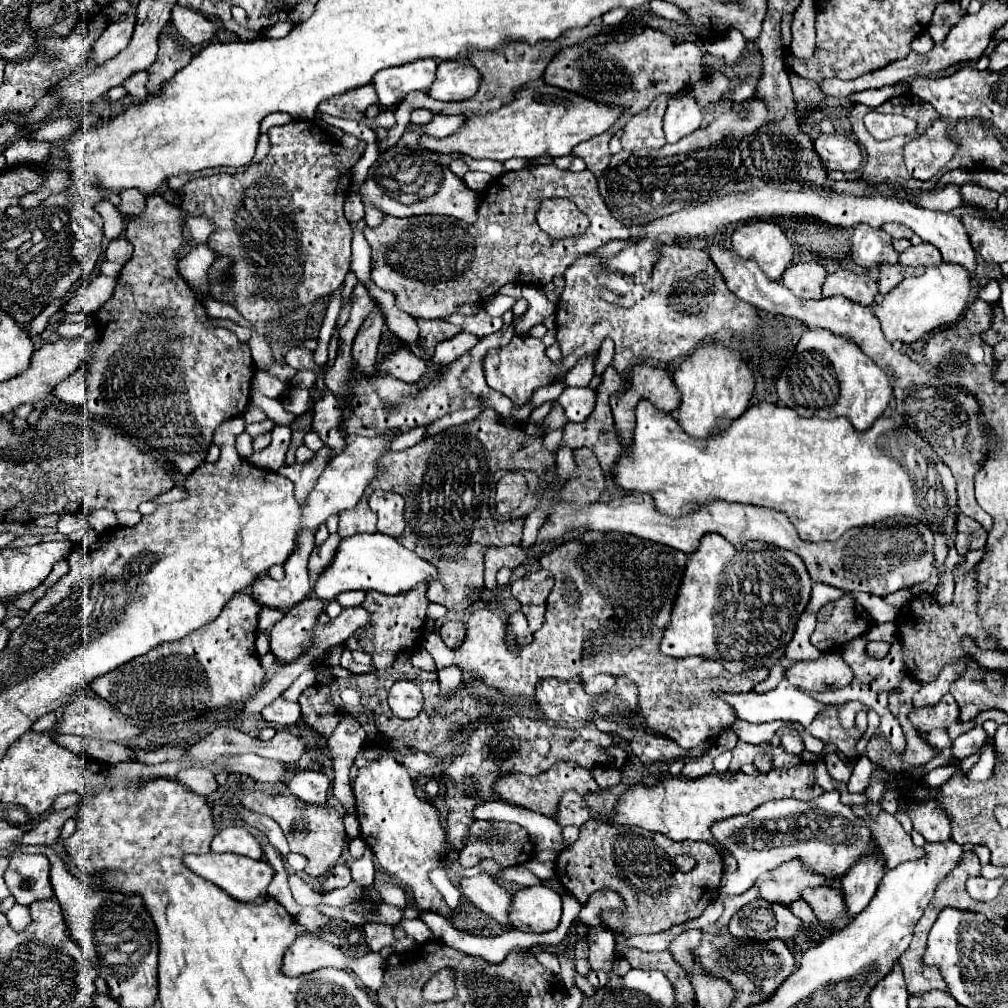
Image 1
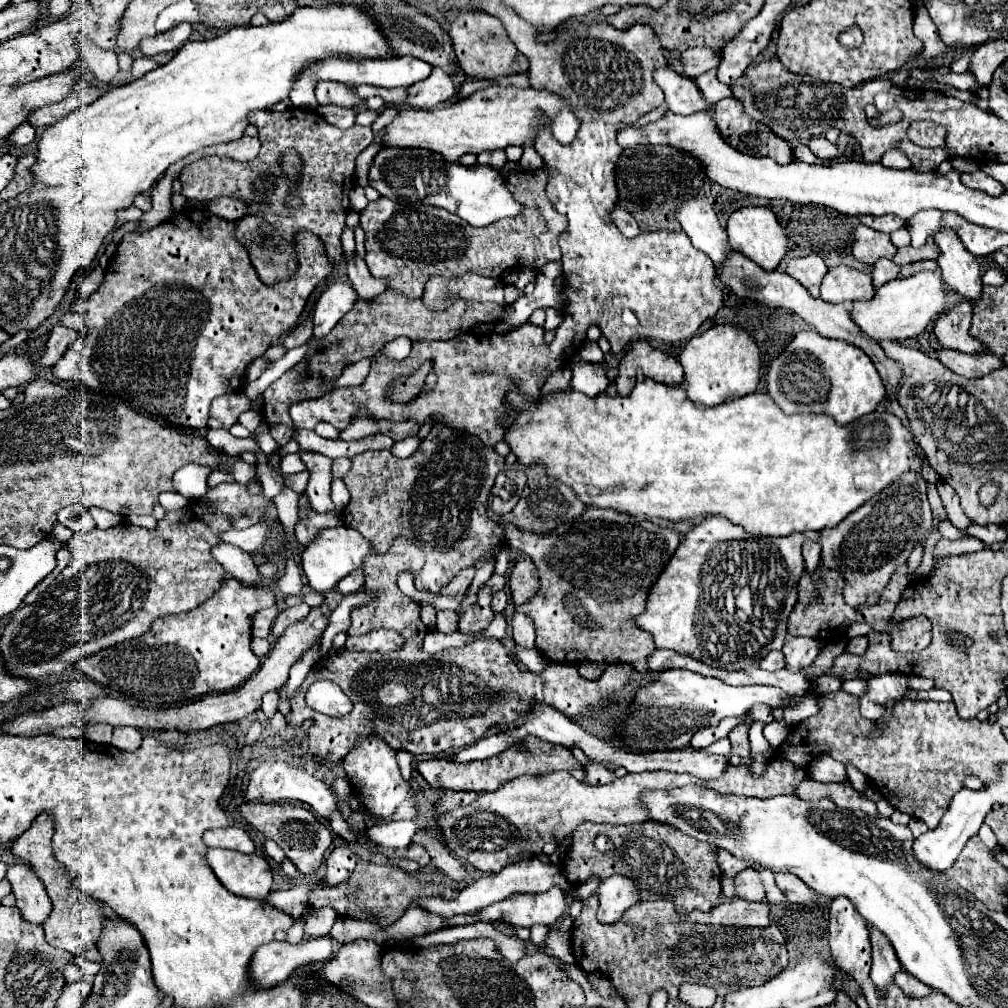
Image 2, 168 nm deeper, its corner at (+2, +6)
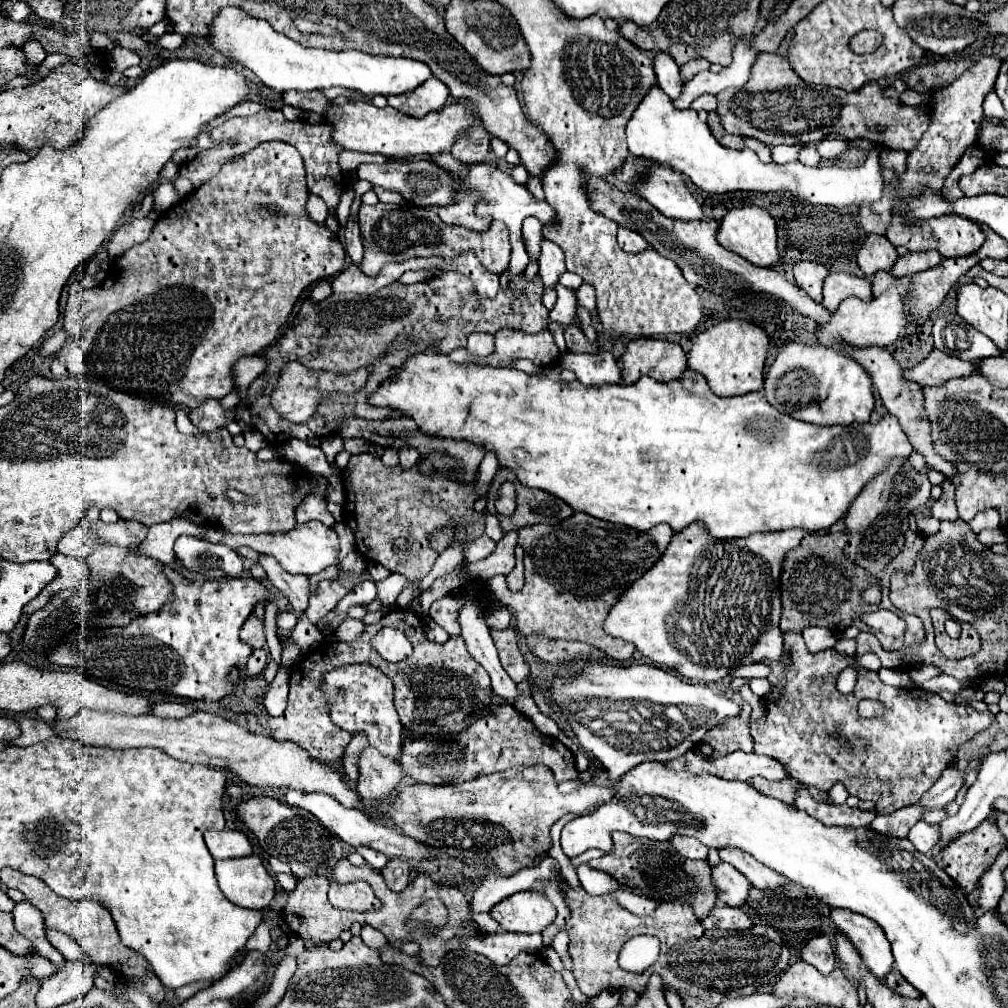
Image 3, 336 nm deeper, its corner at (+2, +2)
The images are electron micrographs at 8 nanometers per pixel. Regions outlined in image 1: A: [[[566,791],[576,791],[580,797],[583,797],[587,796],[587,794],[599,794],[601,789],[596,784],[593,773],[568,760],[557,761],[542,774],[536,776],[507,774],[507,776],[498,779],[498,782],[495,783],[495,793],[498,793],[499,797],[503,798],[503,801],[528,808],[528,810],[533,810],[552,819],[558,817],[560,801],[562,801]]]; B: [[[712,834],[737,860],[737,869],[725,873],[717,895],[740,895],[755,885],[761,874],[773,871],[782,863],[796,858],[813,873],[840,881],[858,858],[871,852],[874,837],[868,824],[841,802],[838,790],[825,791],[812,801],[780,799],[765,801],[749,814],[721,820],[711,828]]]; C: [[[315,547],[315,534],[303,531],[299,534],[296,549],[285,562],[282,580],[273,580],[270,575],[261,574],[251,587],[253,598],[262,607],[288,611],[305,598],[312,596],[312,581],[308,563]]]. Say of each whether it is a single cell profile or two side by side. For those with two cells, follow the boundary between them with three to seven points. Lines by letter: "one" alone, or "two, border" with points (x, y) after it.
A: one
B: one
C: one

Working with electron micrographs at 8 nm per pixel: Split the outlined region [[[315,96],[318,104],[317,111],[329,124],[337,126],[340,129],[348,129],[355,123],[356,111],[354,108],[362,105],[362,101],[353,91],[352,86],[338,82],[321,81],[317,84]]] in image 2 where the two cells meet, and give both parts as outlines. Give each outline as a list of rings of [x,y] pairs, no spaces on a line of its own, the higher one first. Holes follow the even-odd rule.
[[[321,81],[315,90],[316,100],[319,105],[338,105],[354,109],[362,105],[362,101],[353,91],[352,86],[338,82]]]
[[[320,105],[317,111],[329,124],[337,126],[340,129],[348,129],[355,123],[356,111],[352,108],[346,108],[338,105]]]

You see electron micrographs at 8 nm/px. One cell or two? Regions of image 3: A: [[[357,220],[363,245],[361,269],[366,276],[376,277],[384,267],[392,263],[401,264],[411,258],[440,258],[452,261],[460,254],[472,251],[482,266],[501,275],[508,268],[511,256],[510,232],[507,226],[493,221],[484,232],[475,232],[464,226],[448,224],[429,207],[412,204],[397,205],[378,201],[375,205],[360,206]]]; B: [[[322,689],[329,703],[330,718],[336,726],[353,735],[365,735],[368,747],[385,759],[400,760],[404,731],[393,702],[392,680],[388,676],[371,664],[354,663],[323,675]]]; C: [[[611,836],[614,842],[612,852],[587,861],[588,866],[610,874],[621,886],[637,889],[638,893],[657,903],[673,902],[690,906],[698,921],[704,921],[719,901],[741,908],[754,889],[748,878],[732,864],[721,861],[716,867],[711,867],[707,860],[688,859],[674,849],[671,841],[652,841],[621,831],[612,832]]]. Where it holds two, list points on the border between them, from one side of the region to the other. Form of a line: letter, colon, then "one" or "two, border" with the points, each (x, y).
A: one
B: one
C: two, border (712, 867), (712, 880), (719, 900)

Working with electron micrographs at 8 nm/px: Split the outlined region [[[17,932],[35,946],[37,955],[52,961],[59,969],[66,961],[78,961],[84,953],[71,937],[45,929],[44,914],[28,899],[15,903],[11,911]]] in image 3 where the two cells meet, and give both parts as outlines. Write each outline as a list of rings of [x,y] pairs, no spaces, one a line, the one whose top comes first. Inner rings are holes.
[[[28,899],[15,903],[11,911],[17,932],[24,938],[28,938],[35,946],[37,955],[52,961],[59,969],[66,963],[66,958],[54,948],[45,933],[44,914]]]
[[[45,929],[45,933],[48,934],[48,939],[54,948],[58,949],[66,958],[66,961],[78,961],[83,958],[84,953],[82,953],[80,945],[68,935],[58,931],[48,931],[47,929]]]

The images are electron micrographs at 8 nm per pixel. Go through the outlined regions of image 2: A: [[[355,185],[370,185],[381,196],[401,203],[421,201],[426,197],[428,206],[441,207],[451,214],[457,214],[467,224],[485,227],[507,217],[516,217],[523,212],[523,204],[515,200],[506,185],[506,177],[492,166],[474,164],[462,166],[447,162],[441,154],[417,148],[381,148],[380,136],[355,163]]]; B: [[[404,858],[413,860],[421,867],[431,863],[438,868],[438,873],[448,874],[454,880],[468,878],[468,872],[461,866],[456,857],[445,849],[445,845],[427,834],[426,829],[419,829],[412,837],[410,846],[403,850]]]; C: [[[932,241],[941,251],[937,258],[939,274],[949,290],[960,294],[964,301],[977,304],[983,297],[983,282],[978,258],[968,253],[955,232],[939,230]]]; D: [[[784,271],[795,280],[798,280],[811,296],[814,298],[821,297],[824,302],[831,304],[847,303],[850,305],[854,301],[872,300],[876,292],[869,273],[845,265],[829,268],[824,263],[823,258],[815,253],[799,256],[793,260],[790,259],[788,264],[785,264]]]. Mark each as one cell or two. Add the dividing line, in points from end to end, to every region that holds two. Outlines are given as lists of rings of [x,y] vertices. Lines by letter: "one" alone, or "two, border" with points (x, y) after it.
A: two, border (381, 148), (373, 156), (373, 160), (367, 169), (369, 184)
B: two, border (411, 843), (418, 843), (428, 853), (430, 860)
C: one
D: two, border (830, 268), (820, 282), (821, 296)

